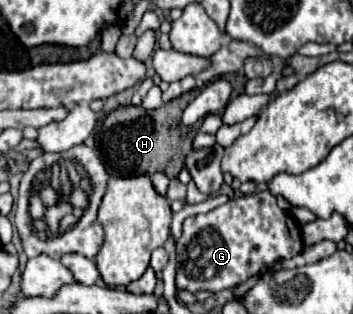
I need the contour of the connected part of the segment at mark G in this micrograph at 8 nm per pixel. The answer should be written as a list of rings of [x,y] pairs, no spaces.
[[[270,191],[240,195],[204,215],[194,215],[184,221],[182,237],[176,243],[176,259],[178,259],[176,285],[178,289],[188,289],[188,291],[198,291],[198,289],[222,291],[222,289],[228,289],[232,285],[246,281],[248,277],[256,275],[262,267],[274,261],[290,259],[298,255],[302,249],[304,249],[304,243],[302,243],[300,223],[294,221],[288,213],[284,213],[278,207],[276,197]]]

